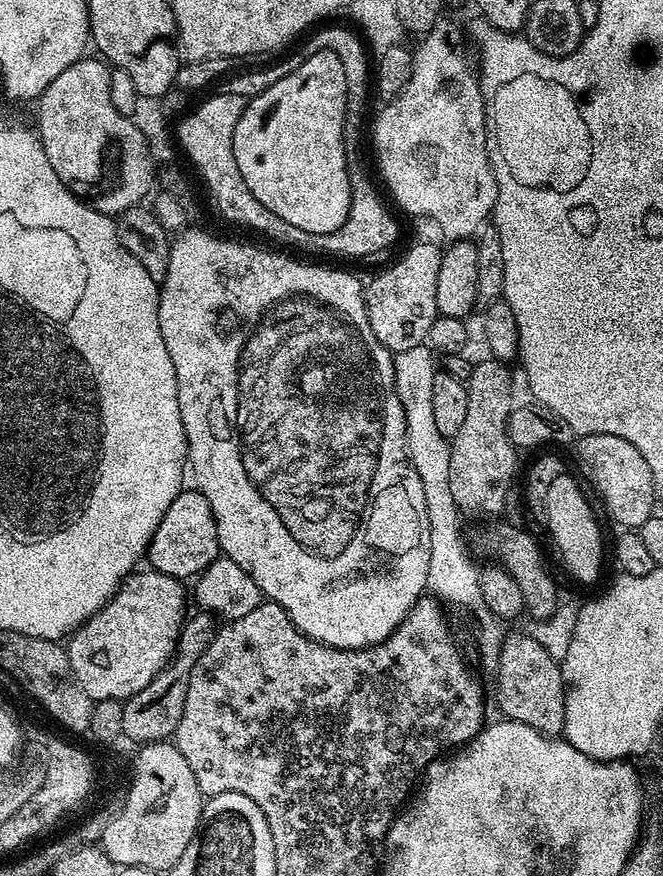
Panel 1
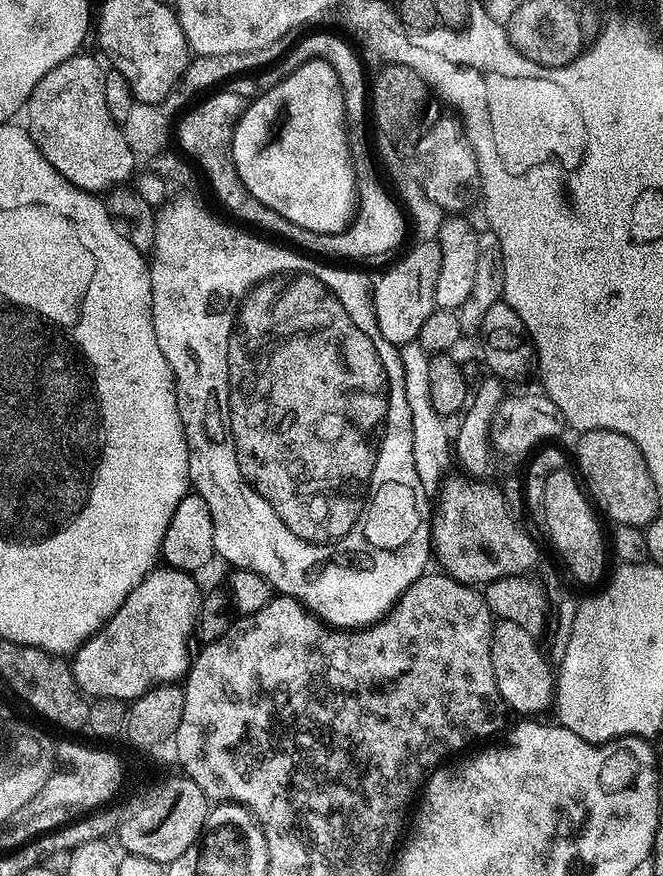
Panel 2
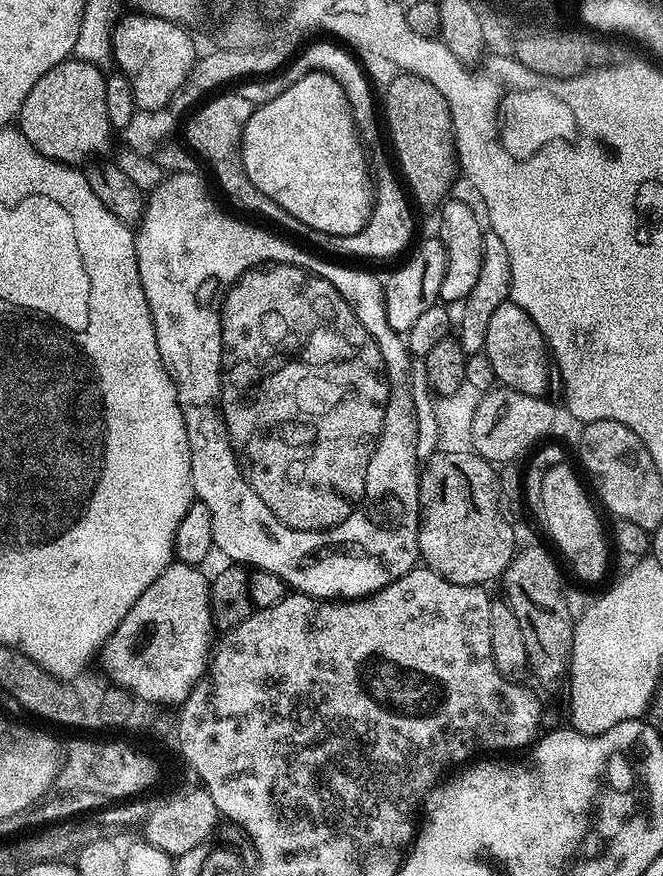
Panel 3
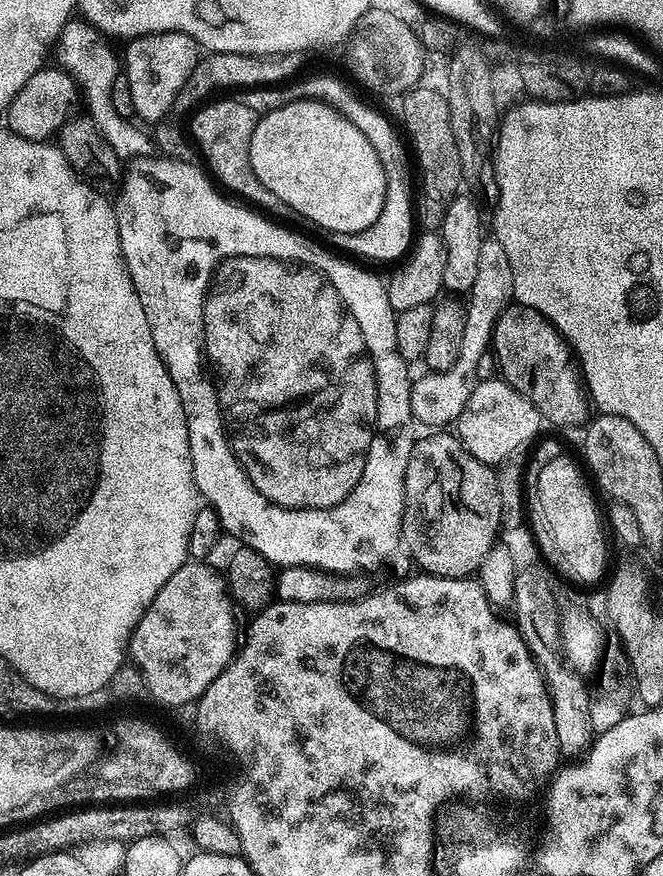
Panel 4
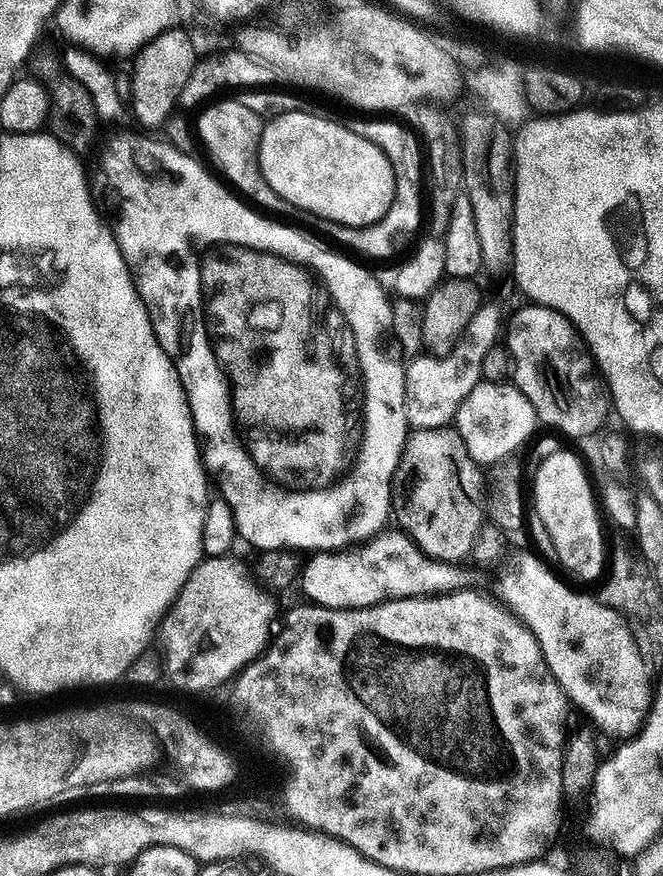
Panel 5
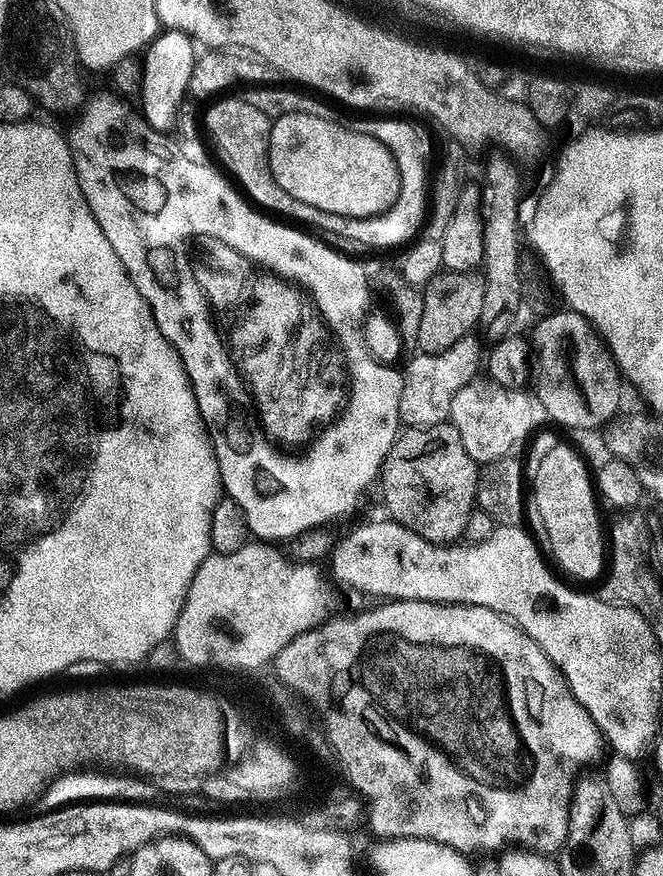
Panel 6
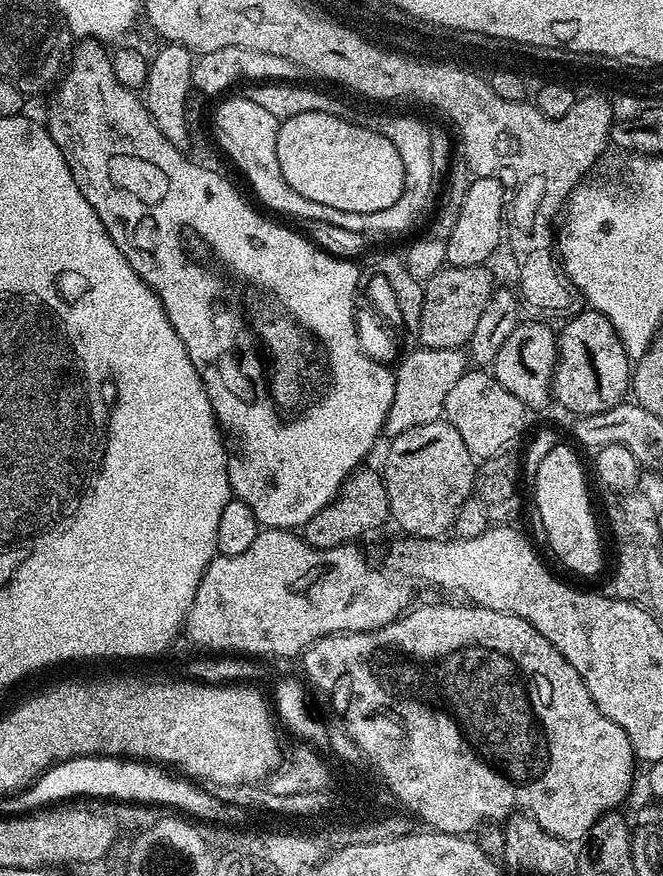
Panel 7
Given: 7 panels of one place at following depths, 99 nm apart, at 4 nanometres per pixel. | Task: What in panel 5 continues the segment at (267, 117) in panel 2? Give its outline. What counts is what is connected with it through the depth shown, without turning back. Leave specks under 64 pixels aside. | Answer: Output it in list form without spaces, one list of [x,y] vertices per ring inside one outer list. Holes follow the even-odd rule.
[[[315,111],[281,112],[265,123],[258,150],[260,175],[270,190],[274,190],[274,194],[278,194],[293,209],[313,212],[320,220],[333,220],[351,228],[365,228],[378,222],[386,210],[390,210],[390,202],[394,202],[394,170],[386,154],[382,154],[378,144],[354,134],[347,123],[339,124],[336,120],[316,115]]]

